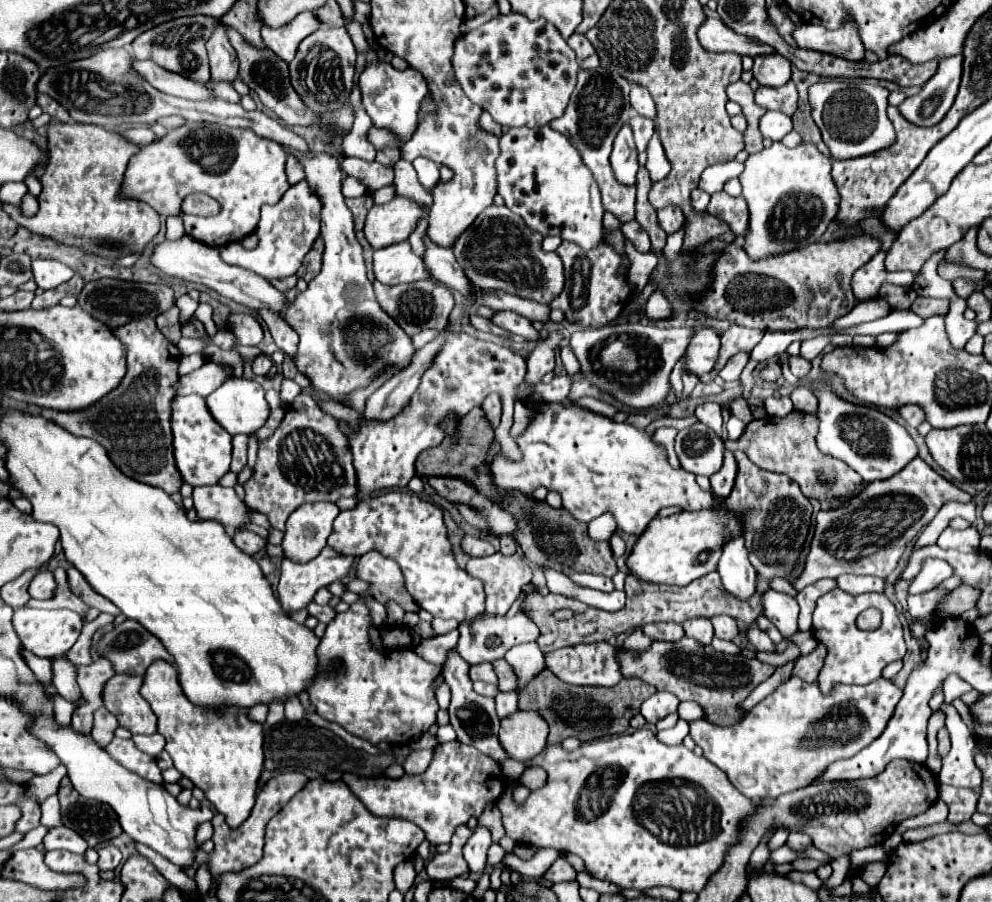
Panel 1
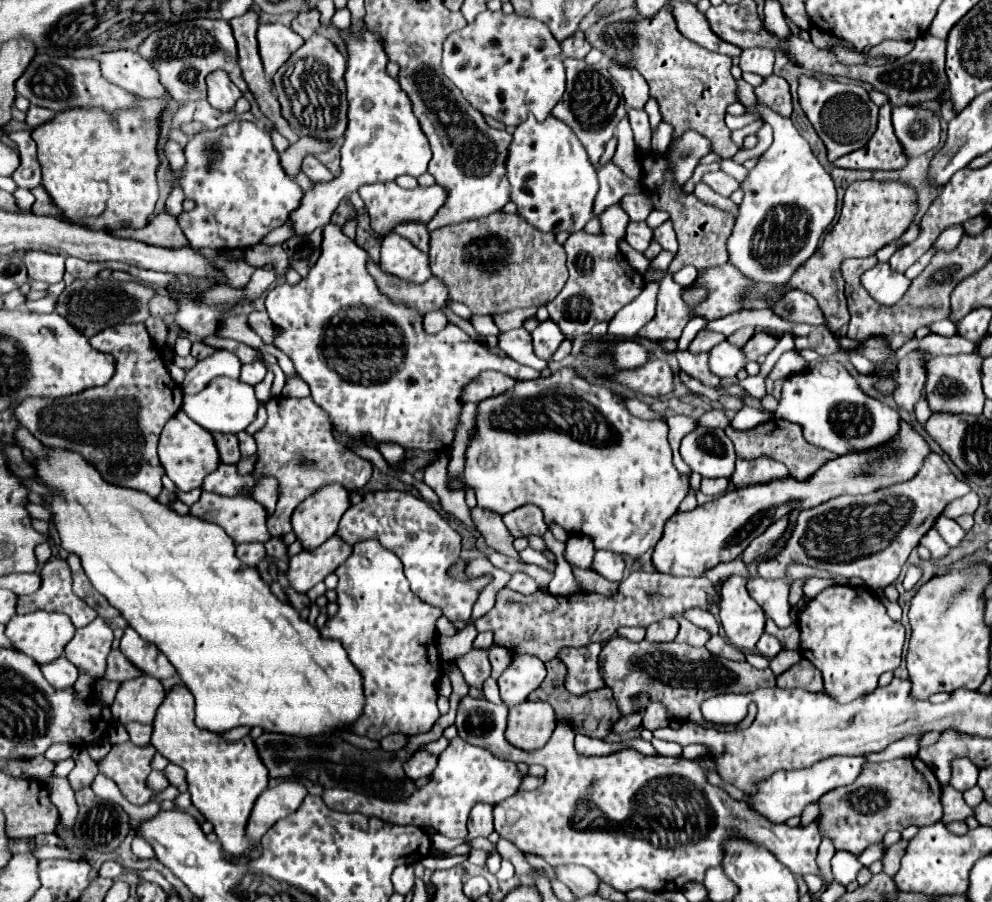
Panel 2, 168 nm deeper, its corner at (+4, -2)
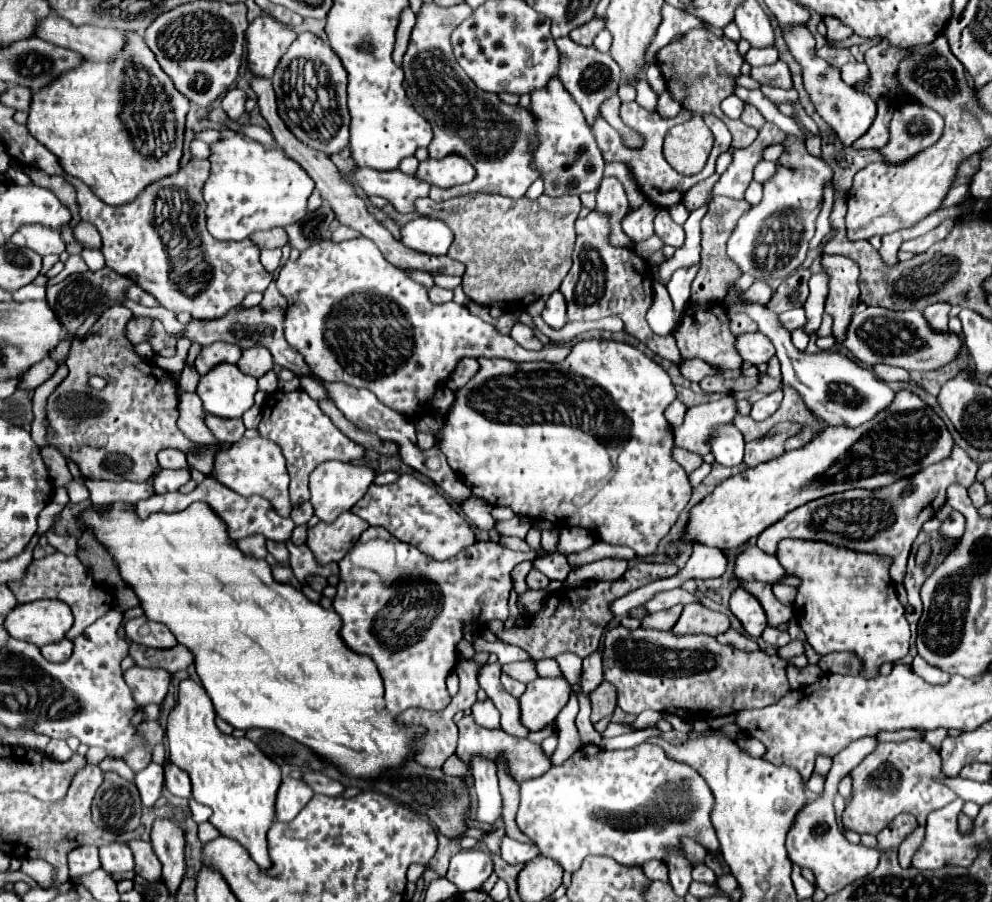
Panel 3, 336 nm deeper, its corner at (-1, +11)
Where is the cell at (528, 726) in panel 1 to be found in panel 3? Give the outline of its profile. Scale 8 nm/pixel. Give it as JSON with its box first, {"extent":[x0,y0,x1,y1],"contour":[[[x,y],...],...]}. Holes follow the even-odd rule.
{"extent":[521,677,571,731],"contour":[[[563,677],[553,679],[535,679],[527,685],[527,691],[521,695],[521,723],[529,731],[539,731],[547,723],[555,721],[559,711],[567,705],[571,695],[571,685]]]}

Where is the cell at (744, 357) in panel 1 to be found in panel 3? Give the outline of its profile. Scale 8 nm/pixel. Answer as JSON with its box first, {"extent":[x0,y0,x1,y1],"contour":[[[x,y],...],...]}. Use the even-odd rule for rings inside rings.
{"extent":[779,309,807,331],"contour":[[[791,309],[791,311],[785,311],[785,313],[779,315],[779,319],[781,319],[781,323],[783,323],[789,331],[793,331],[793,329],[797,329],[797,327],[803,327],[803,325],[807,323],[805,309]]]}

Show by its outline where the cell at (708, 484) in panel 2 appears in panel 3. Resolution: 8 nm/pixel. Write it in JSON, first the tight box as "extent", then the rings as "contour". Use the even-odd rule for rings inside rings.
{"extent":[687,465,711,487],"contour":[[[701,465],[701,467],[695,469],[693,473],[689,473],[689,475],[687,475],[689,485],[691,485],[691,487],[697,487],[697,485],[699,485],[707,475],[709,475],[709,471],[711,471],[711,465]]]}

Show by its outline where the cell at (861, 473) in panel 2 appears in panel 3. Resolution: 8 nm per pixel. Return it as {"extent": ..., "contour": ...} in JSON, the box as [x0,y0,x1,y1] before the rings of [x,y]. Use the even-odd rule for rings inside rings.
{"extent":[685,391,955,549],"contour":[[[897,391],[893,403],[885,407],[885,411],[877,413],[877,417],[873,417],[869,423],[863,423],[861,427],[829,427],[827,425],[805,447],[795,449],[791,453],[783,453],[781,457],[761,463],[753,469],[745,469],[743,473],[729,477],[727,481],[717,485],[711,495],[707,495],[699,505],[691,509],[691,519],[687,525],[685,539],[699,541],[703,545],[711,545],[719,549],[741,547],[751,537],[757,537],[769,525],[777,523],[789,511],[801,507],[803,503],[809,503],[825,495],[841,493],[847,489],[855,489],[855,487],[879,489],[879,487],[891,485],[897,479],[911,477],[917,471],[949,457],[953,445],[955,441],[951,433],[947,431],[943,419],[923,399],[919,399],[911,391]]]}

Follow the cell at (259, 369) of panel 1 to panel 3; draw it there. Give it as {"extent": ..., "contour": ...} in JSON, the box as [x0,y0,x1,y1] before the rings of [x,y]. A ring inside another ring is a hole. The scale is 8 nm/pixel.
{"extent":[237,347,275,377],"contour":[[[251,347],[251,349],[243,349],[243,355],[237,361],[237,367],[247,375],[263,377],[267,371],[275,367],[275,363],[273,363],[273,357],[269,355],[269,349]]]}

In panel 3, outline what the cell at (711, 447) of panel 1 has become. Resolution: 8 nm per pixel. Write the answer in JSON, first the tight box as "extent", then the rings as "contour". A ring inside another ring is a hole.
{"extent":[711,425,743,467],"contour":[[[733,425],[717,429],[711,441],[711,453],[715,455],[715,461],[725,467],[735,467],[743,463],[743,447],[743,435]]]}

